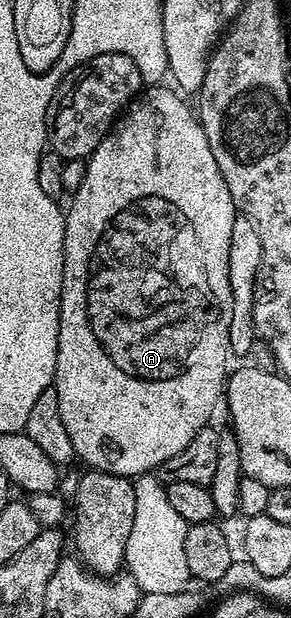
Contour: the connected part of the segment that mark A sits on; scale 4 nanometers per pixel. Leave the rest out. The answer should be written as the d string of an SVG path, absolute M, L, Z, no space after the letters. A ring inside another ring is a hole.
M166 86L146 87L144 91L134 99L133 103L129 105L124 115L109 129L109 133L101 139L101 144L88 156L83 186L79 186L79 190L72 193L70 200L73 201L69 204L69 212L67 208L67 211L64 213L65 261L63 262L63 282L61 283L59 346L57 347L57 375L55 377L55 387L57 389L57 397L59 398L59 414L63 414L63 426L67 426L67 435L71 438L74 457L76 457L78 461L82 460L82 462L86 464L84 466L86 469L130 478L143 476L160 469L161 464L167 462L167 458L179 454L179 450L183 450L183 446L187 446L187 442L191 442L191 438L195 438L197 431L200 428L206 427L206 425L212 421L209 419L212 418L213 411L217 408L217 400L219 404L219 401L222 399L227 373L231 368L231 363L229 364L229 360L231 361L231 353L228 344L228 330L230 329L231 321L232 292L230 279L228 278L228 247L231 245L232 226L239 213L237 207L233 205L231 190L227 190L227 182L223 182L223 174L219 174L219 162L215 162L215 154L211 154L211 145L207 143L207 134L203 134L201 121L197 119L194 109L190 107L190 105L188 108L188 106L180 100L182 97L178 95L172 87L169 87L170 89L165 87Z

